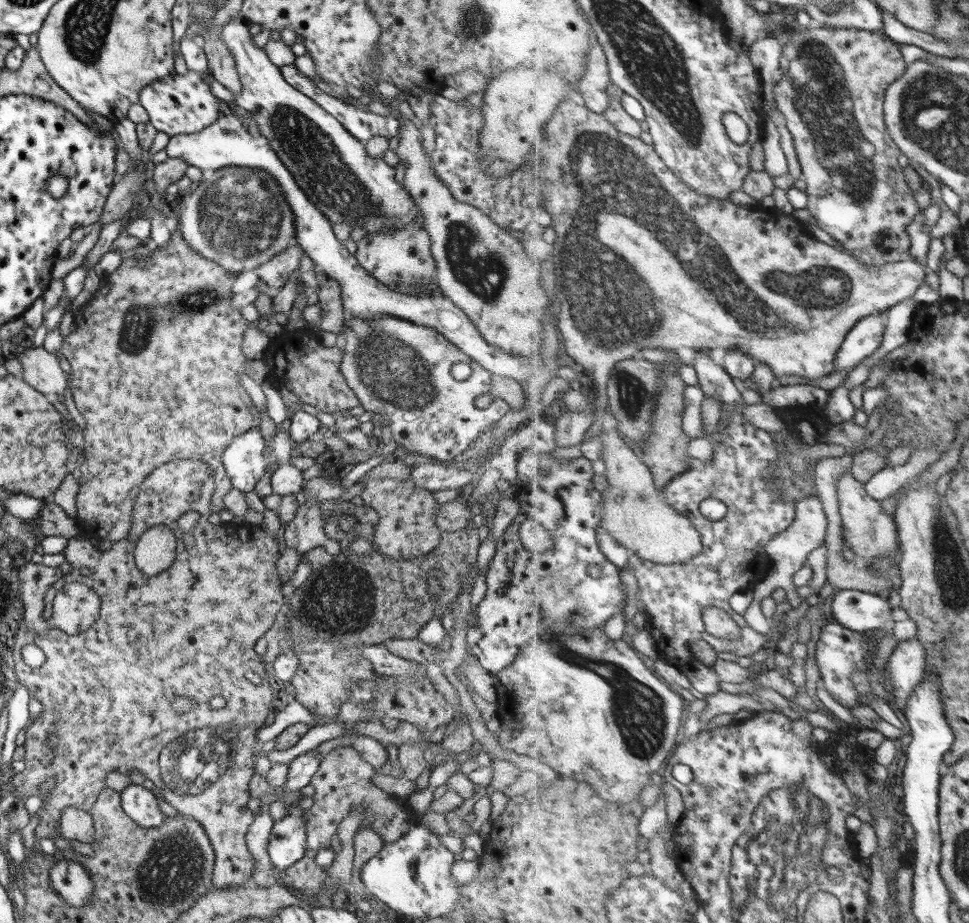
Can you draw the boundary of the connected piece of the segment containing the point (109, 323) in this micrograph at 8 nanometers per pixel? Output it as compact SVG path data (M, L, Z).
M176 228L168 243L162 248L155 249L151 259L138 261L134 257L129 257L121 261L113 272L99 278L99 287L93 295L94 297L91 297L79 308L79 311L73 314L75 330L64 337L63 342L61 342L60 353L61 357L65 358L71 367L67 387L72 393L75 408L85 422L82 452L86 458L88 477L85 482L78 486L75 497L75 519L81 522L81 526L85 530L89 526L89 532L83 532L83 536L86 538L101 538L101 542L105 545L123 540L128 535L134 496L139 490L139 485L142 484L144 478L153 468L175 459L197 459L209 465L214 472L214 491L210 496L209 510L218 513L224 508L223 495L232 487L224 468L221 466L224 448L233 438L249 430L257 429L260 424L259 413L245 389L237 381L237 374L246 374L245 366L251 360L248 360L241 351L241 340L248 323L241 317L241 312L233 309L230 305L230 299L233 297L231 287L236 276L237 272L224 270L216 262L207 260L191 250L191 247L183 240L178 228Z

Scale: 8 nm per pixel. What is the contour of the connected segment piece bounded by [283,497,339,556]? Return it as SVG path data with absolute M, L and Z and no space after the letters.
M306 497L306 505L298 505L293 518L283 530L283 542L287 548L294 548L301 556L307 550L321 546L331 555L339 553L339 544L323 534L321 514L317 499Z

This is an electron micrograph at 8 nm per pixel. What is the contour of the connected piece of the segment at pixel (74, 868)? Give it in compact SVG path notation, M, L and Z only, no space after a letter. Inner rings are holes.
M69 858L54 860L47 876L47 888L58 892L70 907L85 905L93 894L93 883L88 870Z

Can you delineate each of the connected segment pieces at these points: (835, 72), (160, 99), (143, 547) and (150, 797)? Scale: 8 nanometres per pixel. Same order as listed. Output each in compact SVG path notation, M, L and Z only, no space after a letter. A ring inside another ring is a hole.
M800 28L796 31L787 29L778 37L783 40L783 56L781 59L781 72L779 73L776 89L776 108L785 115L785 125L793 135L793 143L797 151L797 157L806 181L808 194L808 210L813 214L817 224L827 232L833 240L845 248L845 252L858 258L866 265L877 265L883 267L887 263L899 262L909 254L912 247L909 226L913 224L914 218L920 212L919 204L913 196L914 191L909 188L905 172L903 172L903 152L892 139L891 132L886 125L884 105L886 102L886 90L898 78L901 78L908 69L908 63L903 59L899 49L899 43L891 40L885 32L871 32L861 29L834 29Z
M188 70L186 74L168 74L145 86L138 95L138 103L148 114L148 121L156 131L164 132L168 137L176 134L194 133L209 126L220 114L226 111L222 101L210 92L205 72Z
M153 525L141 533L134 546L134 564L143 575L155 576L174 560L176 537L165 525Z
M127 784L119 798L123 813L137 826L159 828L161 821L165 819L154 795L142 785Z

